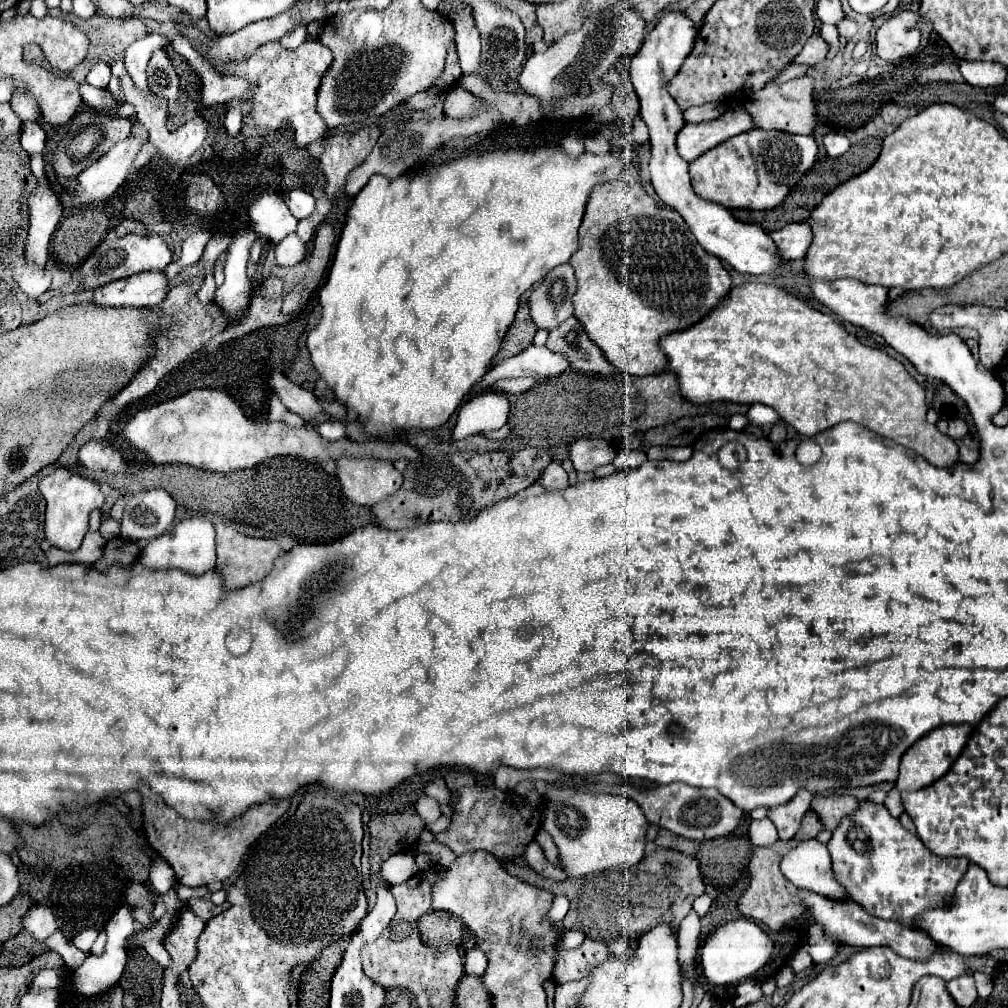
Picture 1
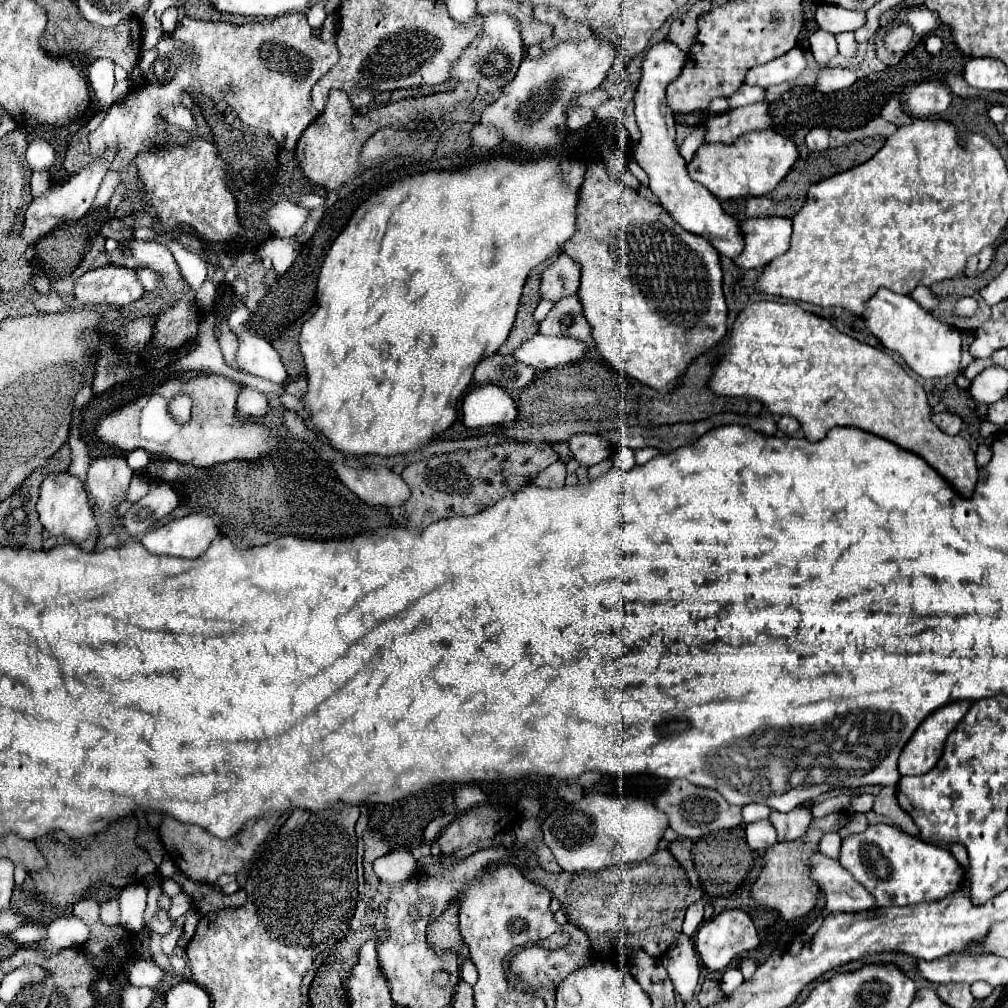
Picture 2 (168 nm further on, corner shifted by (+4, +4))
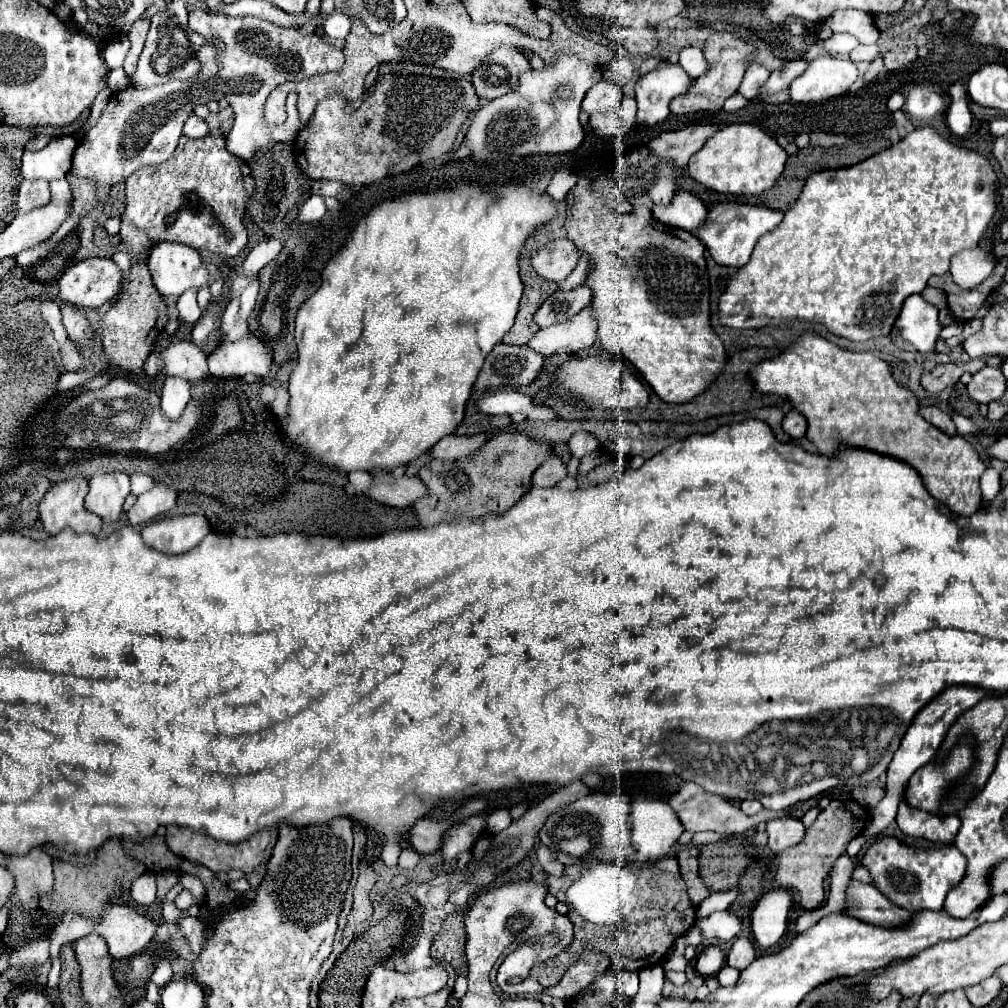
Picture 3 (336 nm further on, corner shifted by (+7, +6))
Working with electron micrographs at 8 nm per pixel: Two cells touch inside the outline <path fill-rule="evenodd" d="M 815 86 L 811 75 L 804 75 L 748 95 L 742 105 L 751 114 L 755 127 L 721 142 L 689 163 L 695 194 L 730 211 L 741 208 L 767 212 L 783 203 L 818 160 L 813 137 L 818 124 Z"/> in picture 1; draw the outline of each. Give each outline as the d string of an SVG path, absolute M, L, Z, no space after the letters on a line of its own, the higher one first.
M811 75L798 76L776 86L767 86L750 94L742 104L751 114L755 127L775 129L790 134L813 137L818 124L817 104L814 98L816 82Z
M754 127L733 136L689 163L691 187L704 200L734 208L774 210L793 191L818 160L814 137Z

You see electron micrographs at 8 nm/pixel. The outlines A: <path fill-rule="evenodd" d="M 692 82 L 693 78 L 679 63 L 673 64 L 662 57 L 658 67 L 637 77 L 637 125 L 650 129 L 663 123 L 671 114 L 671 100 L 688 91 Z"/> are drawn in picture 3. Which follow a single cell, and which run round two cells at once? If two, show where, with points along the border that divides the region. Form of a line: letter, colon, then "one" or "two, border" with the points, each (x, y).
A: one

